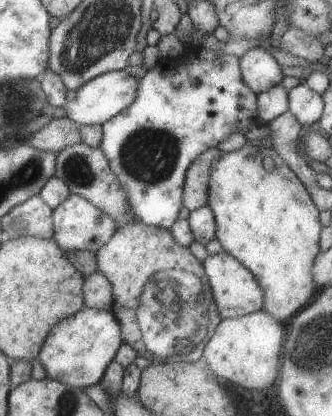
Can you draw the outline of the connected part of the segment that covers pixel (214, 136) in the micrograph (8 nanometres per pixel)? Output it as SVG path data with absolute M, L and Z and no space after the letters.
M199 46L195 53L191 49L177 59L160 59L153 69L139 79L135 101L102 124L103 138L99 149L107 157L119 185L123 185L133 222L170 231L184 205L184 182L189 165L207 149L217 148L232 133L245 135L251 127L259 124L257 94L243 80L239 58Z

